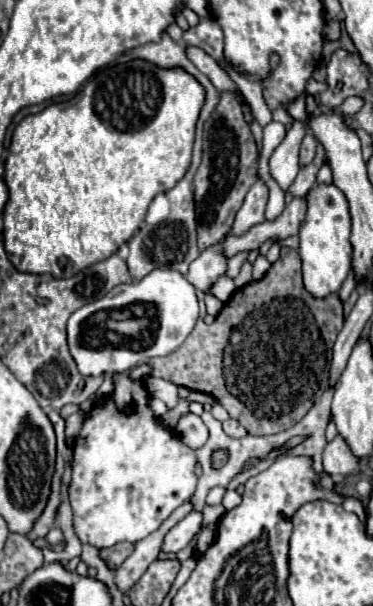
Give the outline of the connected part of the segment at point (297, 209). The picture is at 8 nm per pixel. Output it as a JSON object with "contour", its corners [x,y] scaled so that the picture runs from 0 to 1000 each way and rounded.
{"contour":[[[788,325],[756,348],[756,355],[740,358],[735,365],[708,365],[643,391],[606,391],[601,417],[606,424],[622,424],[643,414],[692,411],[713,394],[756,398],[777,388],[799,388],[815,358],[820,358],[820,325]]]}

